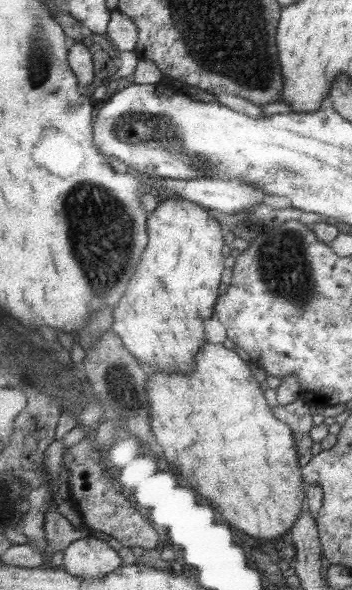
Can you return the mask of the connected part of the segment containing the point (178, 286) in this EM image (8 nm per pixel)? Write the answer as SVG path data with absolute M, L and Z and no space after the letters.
M163 195L156 207L148 212L148 236L146 254L142 254L142 266L138 266L138 274L134 274L134 282L130 282L130 290L126 290L126 298L113 309L111 330L121 339L122 345L129 350L143 366L165 374L187 374L196 366L194 357L198 349L206 344L202 320L214 316L220 272L222 272L222 234L214 214L197 203L186 199Z

